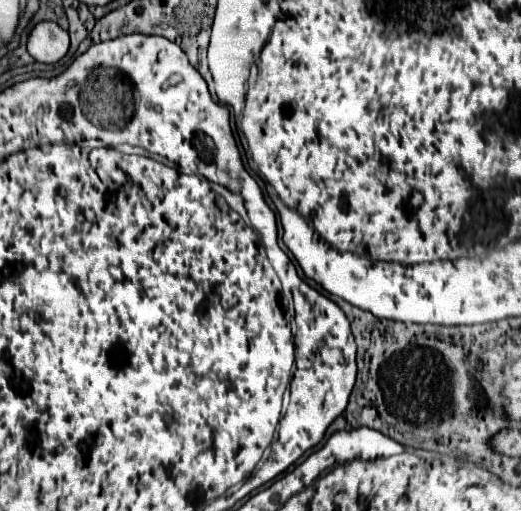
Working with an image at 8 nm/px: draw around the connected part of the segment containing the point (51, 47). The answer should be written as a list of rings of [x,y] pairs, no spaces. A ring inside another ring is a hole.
[[[55,21],[37,23],[27,39],[27,51],[35,61],[57,63],[69,49],[69,33]]]

